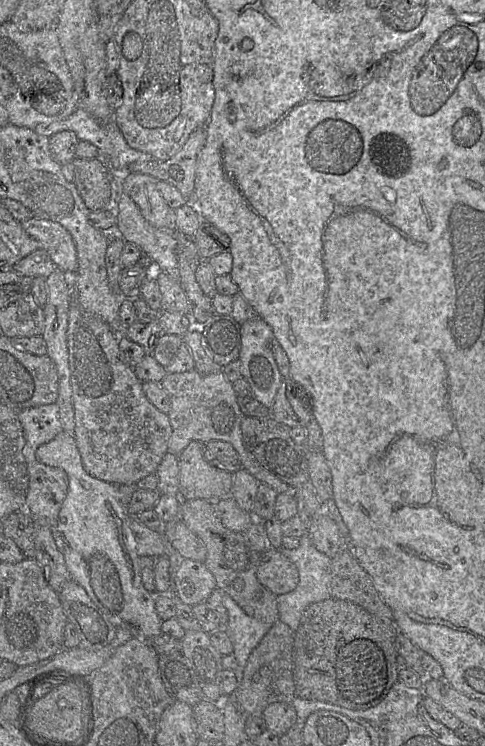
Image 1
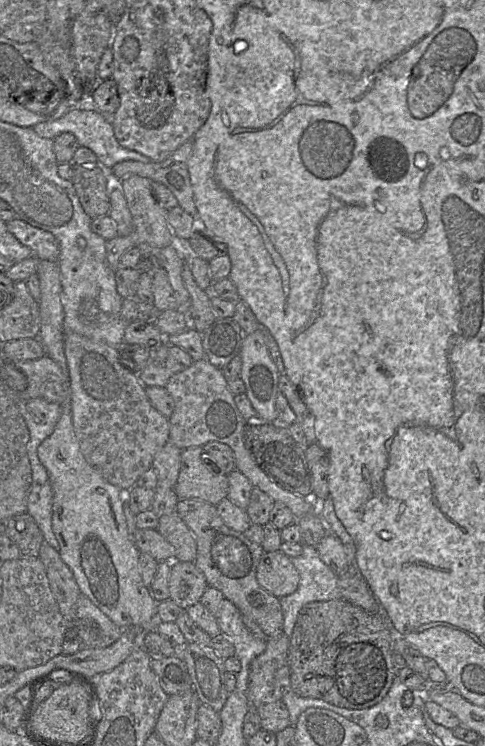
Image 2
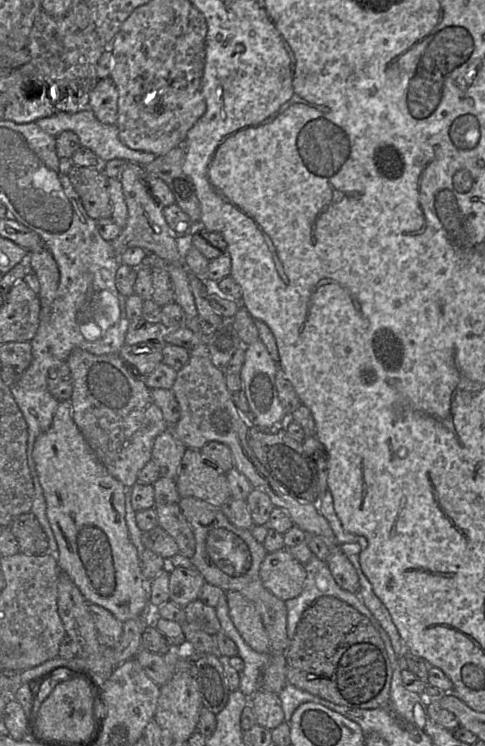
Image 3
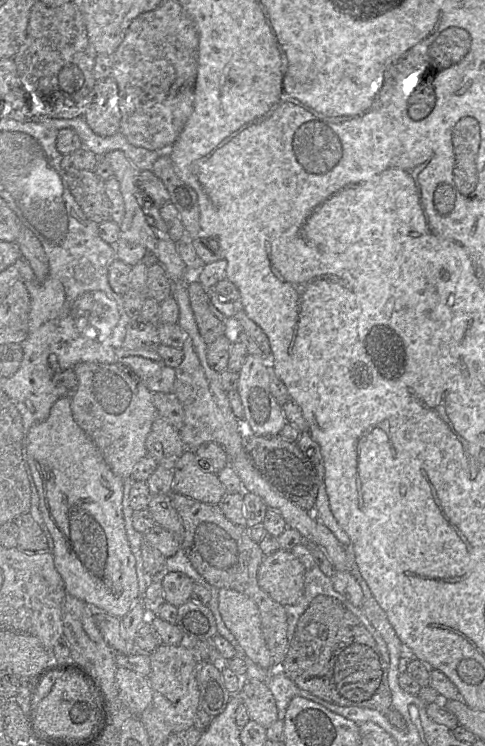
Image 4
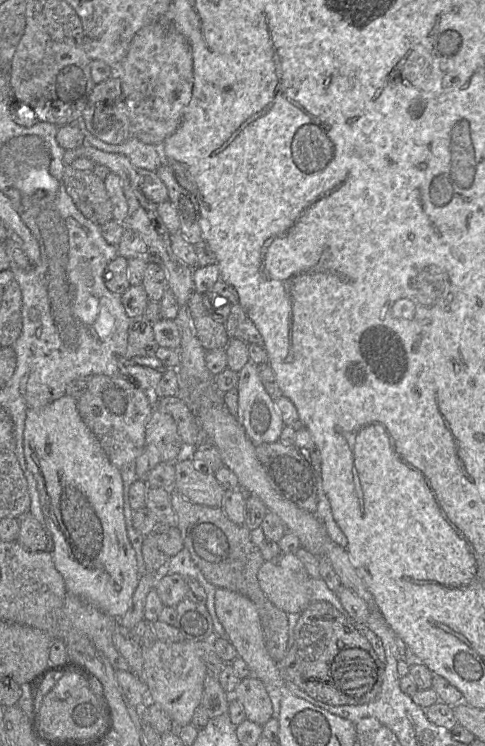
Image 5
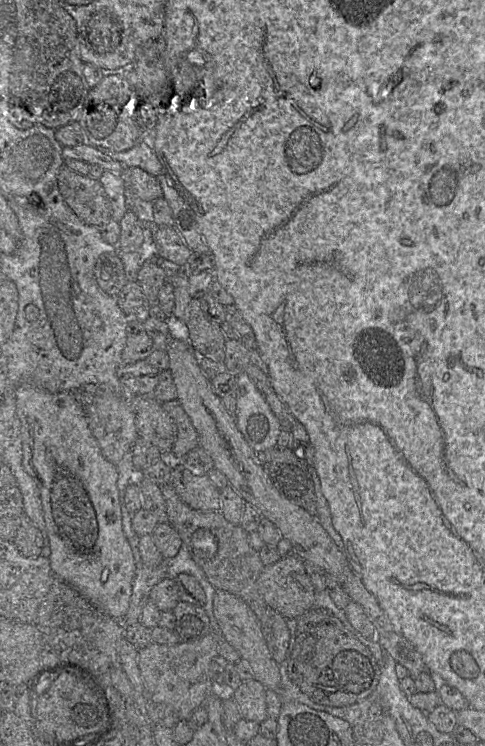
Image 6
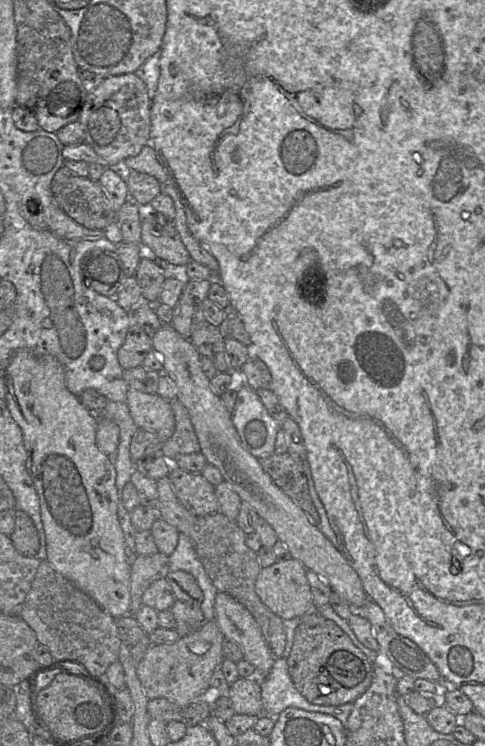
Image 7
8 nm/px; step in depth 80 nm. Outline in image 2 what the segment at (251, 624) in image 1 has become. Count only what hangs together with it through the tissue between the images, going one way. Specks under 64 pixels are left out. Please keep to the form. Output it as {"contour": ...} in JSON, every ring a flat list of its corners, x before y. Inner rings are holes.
{"contour":[[227,598,220,604,217,621,220,633,232,641,234,656,241,664,240,671,236,674,236,690,246,695,250,664,266,648,267,638,254,636,246,627,239,609]]}

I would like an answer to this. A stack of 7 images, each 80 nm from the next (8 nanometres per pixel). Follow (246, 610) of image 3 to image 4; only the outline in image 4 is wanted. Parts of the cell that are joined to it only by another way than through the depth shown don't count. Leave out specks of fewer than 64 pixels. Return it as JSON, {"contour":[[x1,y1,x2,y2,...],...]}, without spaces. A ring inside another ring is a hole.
{"contour":[[231,589,218,590,221,617,246,656,260,667,271,670,273,658,267,648,257,604,248,596]]}

